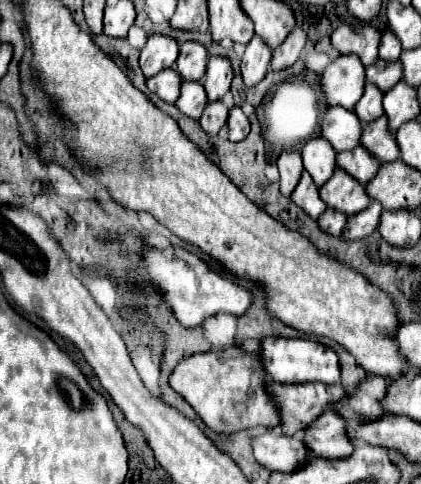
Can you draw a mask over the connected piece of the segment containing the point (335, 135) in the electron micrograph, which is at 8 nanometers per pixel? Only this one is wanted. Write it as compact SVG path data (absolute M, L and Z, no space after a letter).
M329 107L321 121L321 137L329 141L329 145L339 151L351 151L359 145L359 129L361 121L355 119L353 111L343 107Z

